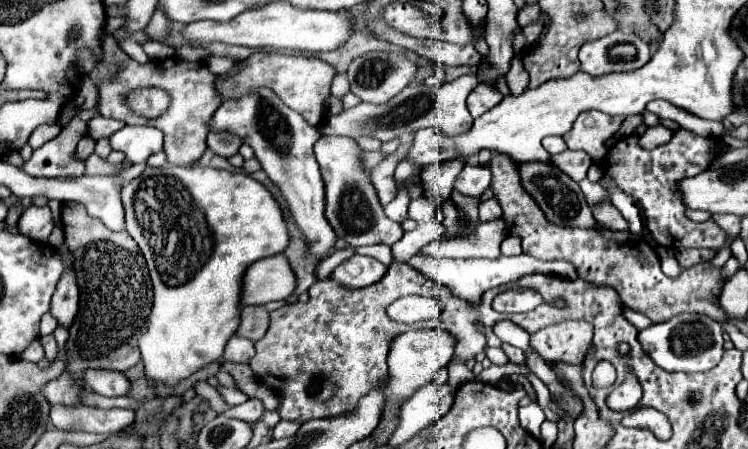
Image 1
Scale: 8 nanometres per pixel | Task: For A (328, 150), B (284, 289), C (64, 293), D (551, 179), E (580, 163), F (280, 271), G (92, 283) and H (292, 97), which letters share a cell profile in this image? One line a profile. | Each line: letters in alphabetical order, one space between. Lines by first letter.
A
B F
C
D
E
G
H

